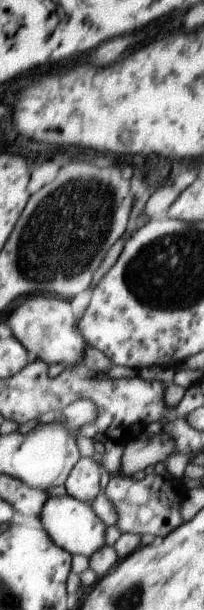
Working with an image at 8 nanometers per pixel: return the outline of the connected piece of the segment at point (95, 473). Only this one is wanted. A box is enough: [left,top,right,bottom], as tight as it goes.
[66,457,102,502]

